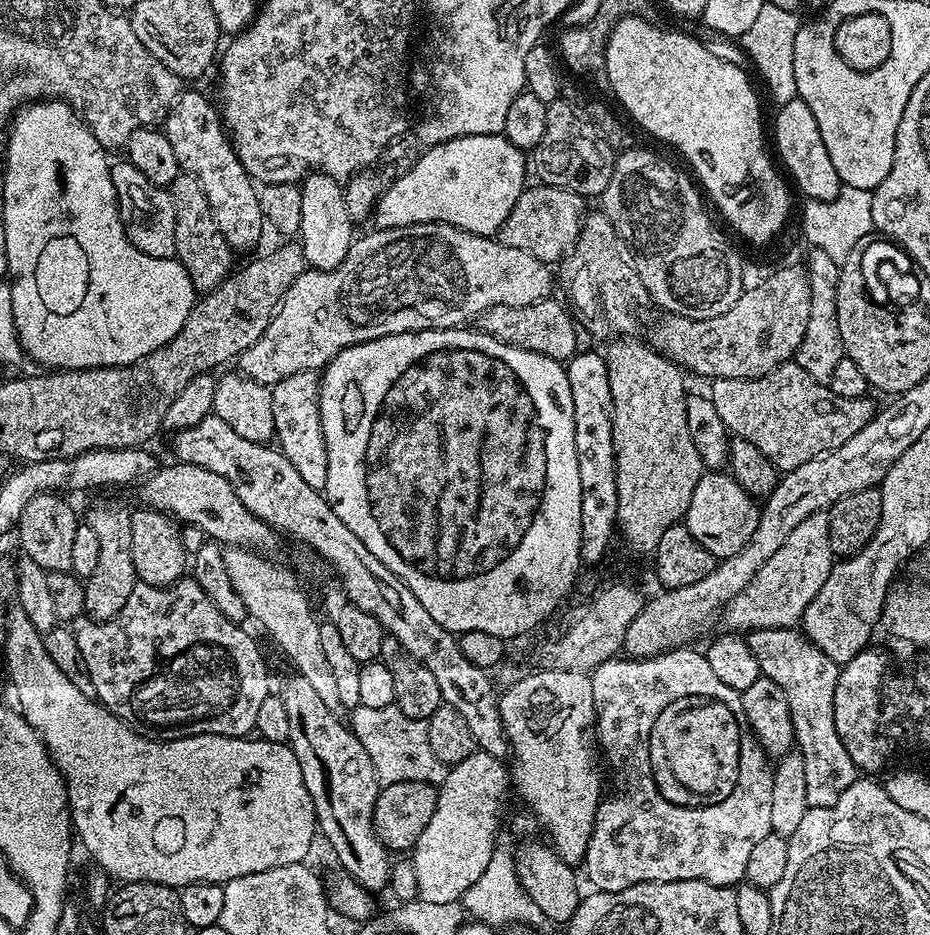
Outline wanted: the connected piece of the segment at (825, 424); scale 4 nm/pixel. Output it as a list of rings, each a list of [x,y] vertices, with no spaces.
[[[795,362],[779,364],[774,371],[757,380],[722,380],[719,378],[711,381],[710,395],[718,415],[728,428],[732,436],[746,438],[746,442],[754,442],[766,458],[781,473],[794,470],[802,466],[802,462],[810,462],[810,458],[820,456],[824,452],[842,446],[842,442],[850,442],[866,422],[876,417],[878,404],[868,400],[867,395],[858,398],[842,398],[834,394],[827,383],[810,378],[806,370],[802,370]]]

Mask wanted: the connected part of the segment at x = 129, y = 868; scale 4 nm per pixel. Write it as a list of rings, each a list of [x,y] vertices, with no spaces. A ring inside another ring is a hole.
[[[18,606],[9,607],[8,625],[6,626],[6,646],[2,649],[2,656],[8,663],[8,672],[12,675],[12,688],[16,691],[15,703],[20,715],[34,726],[34,730],[48,747],[48,754],[52,757],[56,768],[64,775],[64,785],[68,788],[68,811],[72,817],[72,827],[75,835],[84,843],[84,848],[96,859],[95,867],[105,876],[124,884],[138,882],[154,882],[165,884],[177,890],[190,886],[194,882],[214,882],[228,884],[234,878],[242,878],[246,874],[258,874],[262,870],[270,870],[274,866],[290,866],[305,863],[309,858],[308,851],[312,848],[312,839],[317,839],[316,811],[314,802],[310,798],[310,790],[306,790],[306,782],[302,782],[302,766],[298,766],[298,758],[294,758],[294,750],[288,744],[266,742],[259,738],[245,738],[243,736],[219,736],[218,734],[198,734],[197,736],[183,736],[177,740],[153,740],[151,736],[139,736],[132,728],[124,724],[104,707],[99,700],[82,694],[54,661],[50,654],[46,654],[46,646],[41,633],[34,630],[30,618]]]

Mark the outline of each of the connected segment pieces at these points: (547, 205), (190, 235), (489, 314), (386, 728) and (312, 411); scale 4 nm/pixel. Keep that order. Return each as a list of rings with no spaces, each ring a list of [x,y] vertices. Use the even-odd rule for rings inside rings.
[[[537,183],[535,187],[525,187],[518,202],[514,202],[514,210],[510,210],[504,225],[500,227],[498,239],[507,248],[526,250],[526,254],[534,254],[534,258],[552,266],[560,262],[575,246],[586,215],[586,200],[570,190],[549,184]]]
[[[181,172],[170,185],[176,221],[174,222],[175,259],[188,271],[192,285],[201,293],[207,294],[227,278],[233,271],[232,256],[234,250],[226,242],[222,230],[218,230],[218,222],[210,210],[210,202],[206,202],[206,194],[198,182],[188,172]]]
[[[556,298],[539,300],[530,306],[490,306],[490,310],[479,313],[478,328],[479,331],[490,334],[507,344],[537,352],[546,358],[567,362],[576,355],[578,345],[576,345],[577,321],[573,313],[567,307],[565,308],[556,301]]]
[[[396,704],[384,707],[358,706],[351,709],[349,716],[350,727],[369,754],[375,774],[383,785],[418,781],[438,788],[446,780],[449,765],[440,762],[430,747],[428,721],[410,718]]]
[[[299,372],[282,378],[282,382],[271,385],[274,406],[274,437],[278,449],[294,464],[307,485],[322,490],[326,486],[326,473],[330,458],[326,450],[326,438],[322,434],[320,413],[320,376],[316,372]]]

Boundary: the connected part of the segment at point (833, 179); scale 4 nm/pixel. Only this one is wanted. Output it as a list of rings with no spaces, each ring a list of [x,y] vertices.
[[[799,97],[791,100],[790,102],[781,105],[776,111],[776,118],[774,120],[774,128],[771,127],[774,134],[774,144],[776,150],[785,166],[788,170],[787,175],[793,178],[795,184],[800,188],[801,192],[807,199],[813,200],[832,200],[842,187],[840,179],[833,163],[830,160],[829,154],[826,152],[826,148],[822,143],[822,136],[818,134],[818,124],[814,121],[814,114],[811,113],[810,108],[802,102]]]

